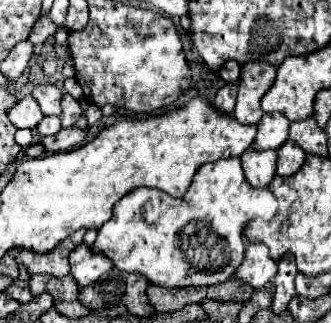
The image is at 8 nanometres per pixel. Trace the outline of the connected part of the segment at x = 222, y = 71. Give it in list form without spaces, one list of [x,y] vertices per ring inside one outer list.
[[[229,60],[223,68],[219,68],[219,78],[223,80],[225,78],[225,82],[237,82],[239,80],[239,70],[241,70],[241,64],[239,62],[235,62],[235,60]]]

